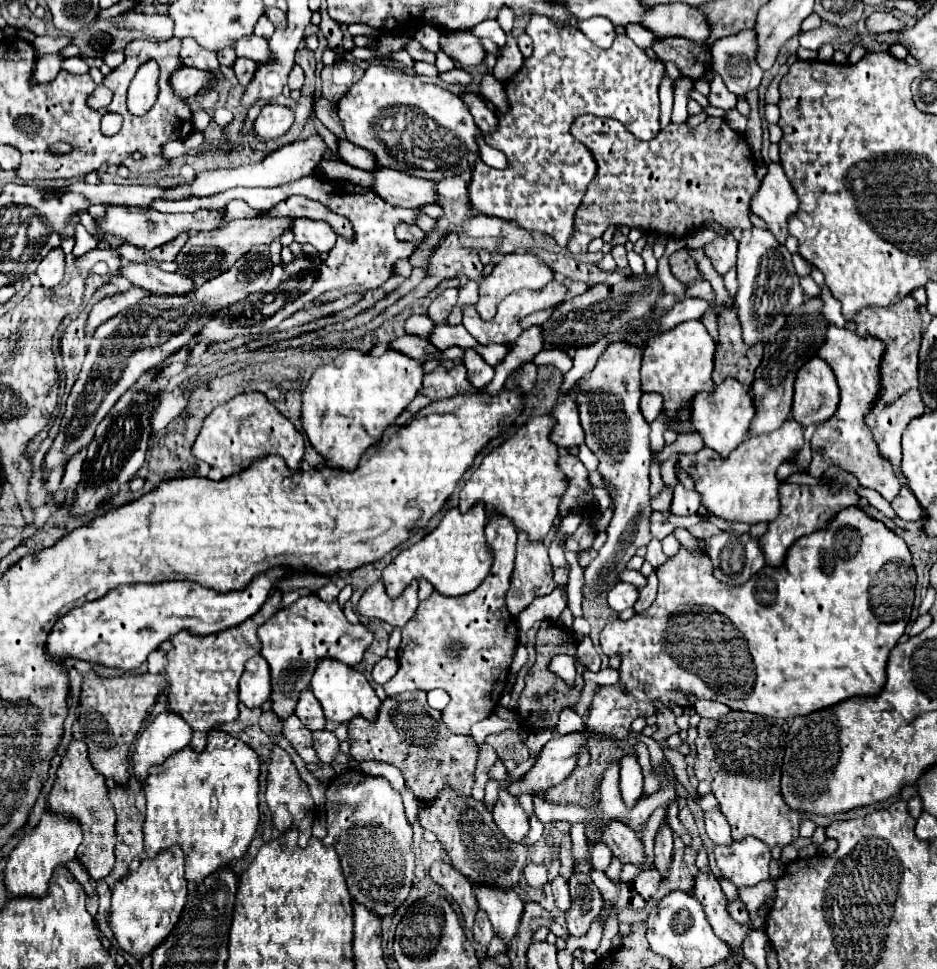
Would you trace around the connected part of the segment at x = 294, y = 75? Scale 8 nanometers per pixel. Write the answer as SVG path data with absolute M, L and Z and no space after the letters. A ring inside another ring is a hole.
M294 66L292 72L290 72L290 78L288 78L288 88L290 90L300 90L304 84L304 72L300 66Z

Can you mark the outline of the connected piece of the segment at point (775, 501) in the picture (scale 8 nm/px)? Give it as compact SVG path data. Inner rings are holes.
M788 418L782 428L746 438L728 458L718 456L710 448L702 448L698 454L684 454L678 464L694 478L696 492L702 494L702 504L708 512L722 516L726 520L738 522L770 522L780 512L780 496L778 496L778 478L776 468L782 462L788 462L800 448L804 446L802 424Z

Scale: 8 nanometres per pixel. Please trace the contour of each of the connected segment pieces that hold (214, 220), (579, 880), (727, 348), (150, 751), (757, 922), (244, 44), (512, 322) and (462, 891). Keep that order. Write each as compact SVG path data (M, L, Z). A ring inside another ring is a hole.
M106 206L106 216L94 220L98 234L110 234L126 240L128 244L142 248L142 250L152 250L160 244L166 244L174 240L182 232L190 230L214 230L220 226L222 212L208 212L208 210L198 210L194 214L162 214L152 208L138 208L138 206L122 206L122 222L112 222L118 218L118 206Z
M572 872L570 880L570 896L572 896L572 906L566 912L566 928L572 936L584 936L590 928L592 918L600 912L604 898L592 878L580 872Z
M736 308L724 310L718 314L718 332L720 346L714 356L714 384L720 384L724 378L732 376L744 386L750 386L754 380L754 370L762 360L762 346L746 348L742 342L742 330L738 322Z
M164 710L154 722L140 734L140 740L134 750L134 772L140 782L146 780L148 768L154 764L162 764L168 756L182 750L190 744L192 728L182 722L178 712Z
M766 880L766 882L762 882L762 888L742 888L742 890L738 890L738 894L740 894L740 900L746 904L746 908L750 910L754 928L762 928L764 920L758 916L758 908L766 902L768 896L774 894L774 884L770 880Z
M256 34L244 36L242 40L236 40L232 44L236 56L244 56L250 58L254 62L266 62L270 58L270 50L268 50L268 42Z
M550 282L546 284L544 288L540 290L518 290L510 296L506 296L500 304L498 304L498 312L494 318L490 320L482 320L482 316L478 316L478 310L474 304L466 306L462 310L462 324L464 328L480 342L480 344L490 344L490 342L496 342L496 344L508 344L508 342L514 342L520 334L522 334L522 326L520 326L520 320L530 316L532 312L538 312L538 310L544 310L544 308L550 308L550 306L556 306L564 300L566 296L566 286L560 284L560 282Z
M436 860L430 868L430 876L436 884L440 884L442 888L446 888L446 892L458 902L462 914L464 914L464 922L468 928L472 928L474 924L474 916L478 912L478 902L472 890L472 884L466 880L466 876L462 876L452 864L444 862L444 860Z

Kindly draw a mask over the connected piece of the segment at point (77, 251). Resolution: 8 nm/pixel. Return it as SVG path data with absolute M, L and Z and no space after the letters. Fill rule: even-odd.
M84 228L84 230L76 230L76 246L74 246L74 256L80 256L80 254L86 254L88 250L92 250L92 248L96 248L96 244L98 244L98 240L92 236L92 234L88 234L88 230Z

